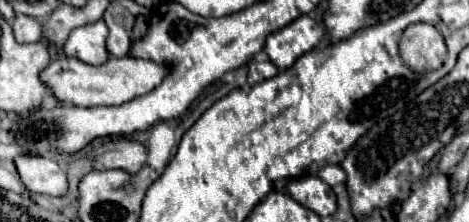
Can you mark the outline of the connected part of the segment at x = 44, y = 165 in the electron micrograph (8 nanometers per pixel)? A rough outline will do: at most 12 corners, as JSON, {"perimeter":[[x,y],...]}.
{"perimeter":[[20,154],[30,192],[64,196],[66,172],[50,156]]}

